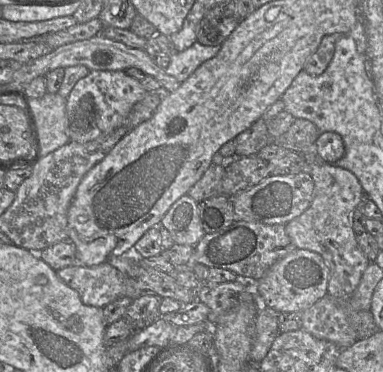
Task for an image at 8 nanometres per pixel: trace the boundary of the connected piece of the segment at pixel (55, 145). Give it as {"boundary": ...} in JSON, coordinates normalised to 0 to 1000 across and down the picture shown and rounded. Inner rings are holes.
{"boundary":[[[123,247],[107,263],[76,263],[76,282],[102,425],[120,419],[183,379],[172,263],[151,250],[133,253]]]}

